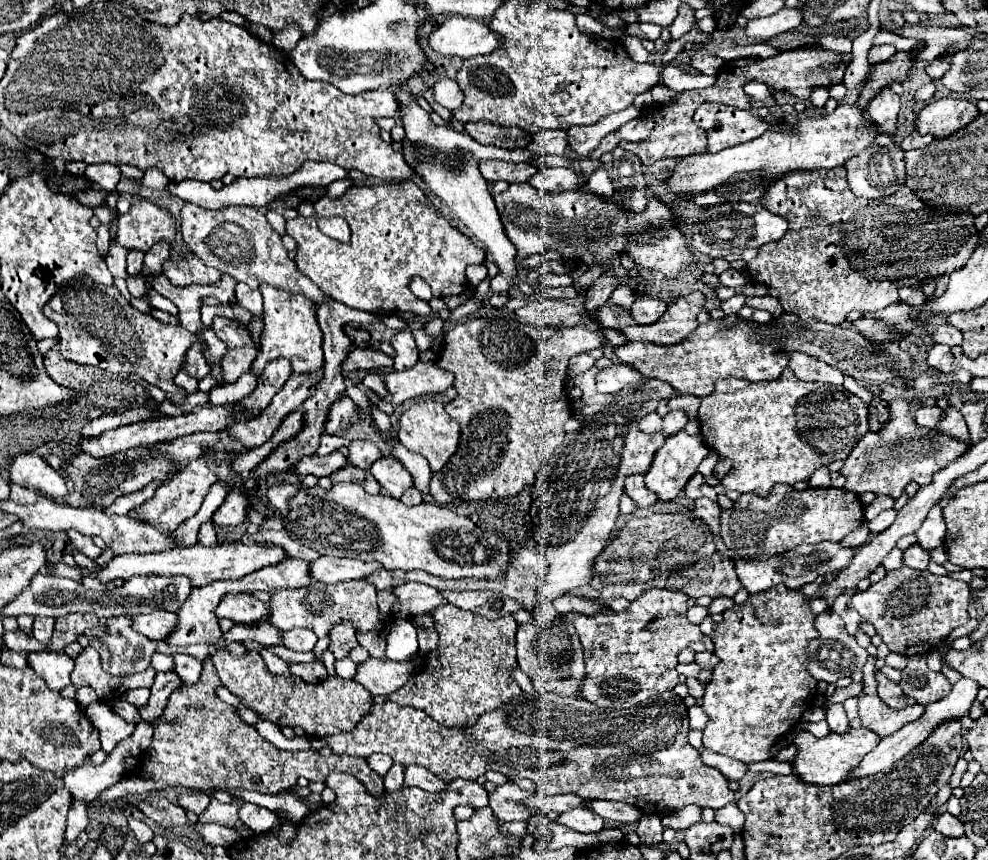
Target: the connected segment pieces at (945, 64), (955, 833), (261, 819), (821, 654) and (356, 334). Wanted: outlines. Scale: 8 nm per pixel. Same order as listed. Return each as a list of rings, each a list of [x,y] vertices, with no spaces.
[[[938,58],[929,63],[925,70],[933,80],[938,80],[949,68],[950,62]]]
[[[940,813],[940,817],[936,819],[934,823],[934,829],[946,837],[952,837],[952,839],[958,839],[958,837],[964,837],[964,825],[960,823],[958,817],[950,815],[950,813]]]
[[[242,803],[240,819],[254,831],[268,831],[282,825],[282,819],[274,811],[252,803]]]
[[[830,611],[818,613],[814,619],[814,627],[820,631],[820,635],[808,643],[808,671],[816,681],[836,683],[840,677],[852,675],[856,669],[864,667],[864,663],[868,659],[866,649],[862,649],[854,641],[854,637],[846,635],[842,619],[836,613],[830,613]]]
[[[344,327],[344,333],[348,335],[348,339],[356,345],[356,347],[364,347],[370,343],[370,333],[366,329],[358,329],[358,327]]]

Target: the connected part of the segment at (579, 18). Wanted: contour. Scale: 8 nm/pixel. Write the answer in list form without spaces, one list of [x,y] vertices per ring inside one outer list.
[[[576,15],[576,25],[582,33],[586,33],[590,37],[600,37],[602,29],[604,29],[604,25],[590,15]]]

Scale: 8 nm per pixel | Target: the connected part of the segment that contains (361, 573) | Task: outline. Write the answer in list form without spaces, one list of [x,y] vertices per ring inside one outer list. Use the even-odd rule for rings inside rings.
[[[318,557],[310,563],[310,573],[314,581],[322,583],[344,583],[352,579],[364,579],[370,573],[384,569],[380,563],[364,563],[360,559],[336,559],[336,557]]]

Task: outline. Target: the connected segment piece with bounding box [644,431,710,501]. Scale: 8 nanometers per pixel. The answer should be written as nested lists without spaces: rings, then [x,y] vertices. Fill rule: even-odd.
[[[678,431],[674,437],[666,439],[666,443],[656,451],[654,463],[644,475],[644,483],[648,489],[656,491],[660,501],[672,501],[688,483],[688,479],[698,471],[698,465],[704,457],[708,457],[710,449],[704,445],[700,435],[688,435],[686,431]]]

